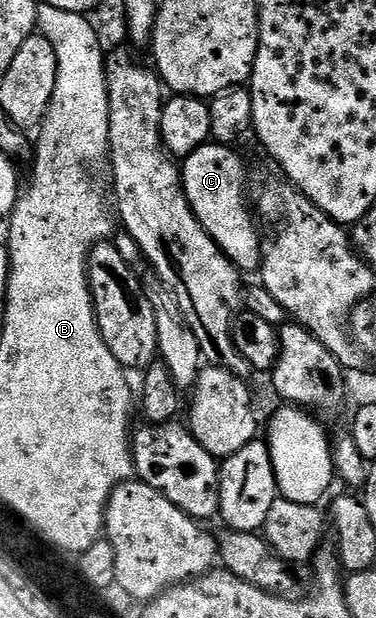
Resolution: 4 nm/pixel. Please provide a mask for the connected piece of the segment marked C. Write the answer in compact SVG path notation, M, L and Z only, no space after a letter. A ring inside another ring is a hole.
M208 143L182 158L183 190L193 215L240 271L258 270L261 265L261 236L247 210L247 169L234 148Z

